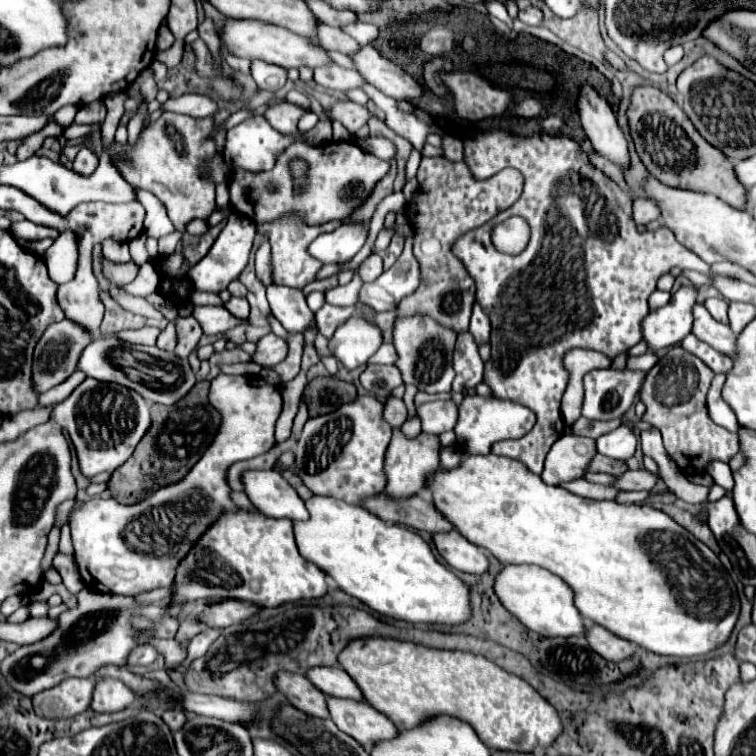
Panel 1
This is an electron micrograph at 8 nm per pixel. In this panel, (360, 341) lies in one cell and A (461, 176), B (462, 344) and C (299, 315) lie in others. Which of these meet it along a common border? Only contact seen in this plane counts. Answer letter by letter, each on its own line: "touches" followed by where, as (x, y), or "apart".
A: touches (379, 330)
B: apart
C: apart

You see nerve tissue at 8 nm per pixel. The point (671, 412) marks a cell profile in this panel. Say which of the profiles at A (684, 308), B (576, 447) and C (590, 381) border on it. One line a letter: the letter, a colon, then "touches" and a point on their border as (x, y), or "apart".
A: touches (670, 346)
B: apart
C: touches (642, 384)

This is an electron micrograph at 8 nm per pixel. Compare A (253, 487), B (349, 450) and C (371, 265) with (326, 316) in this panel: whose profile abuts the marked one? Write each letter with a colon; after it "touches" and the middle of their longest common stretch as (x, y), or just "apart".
A: apart
B: apart
C: apart

